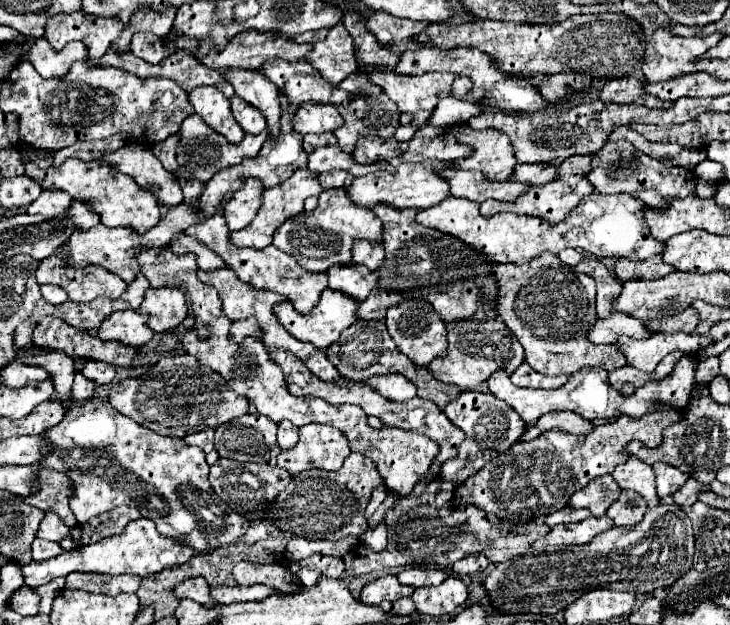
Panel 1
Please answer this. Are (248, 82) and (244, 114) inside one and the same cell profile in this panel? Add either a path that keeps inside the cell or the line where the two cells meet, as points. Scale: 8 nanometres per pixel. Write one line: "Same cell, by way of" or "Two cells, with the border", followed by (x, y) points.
Two cells, with the border (235, 95), (261, 112), (265, 117), (267, 129)

